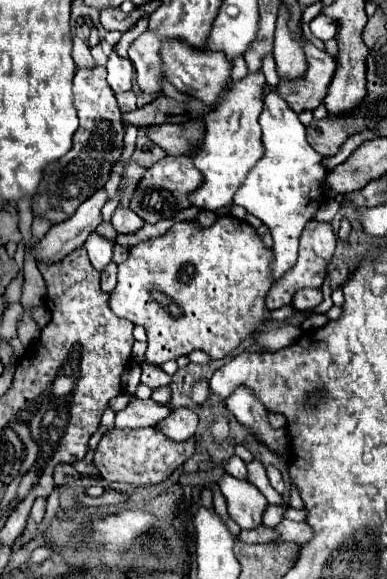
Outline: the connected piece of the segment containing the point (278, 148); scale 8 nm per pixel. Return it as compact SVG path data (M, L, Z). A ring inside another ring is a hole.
M276 92L264 96L260 126L264 156L246 174L246 180L234 194L234 204L246 208L270 228L274 240L270 274L274 280L280 280L296 264L298 238L304 224L316 216L320 204L324 202L322 188L325 186L328 172L322 164L324 156L318 154L306 138L306 126Z

